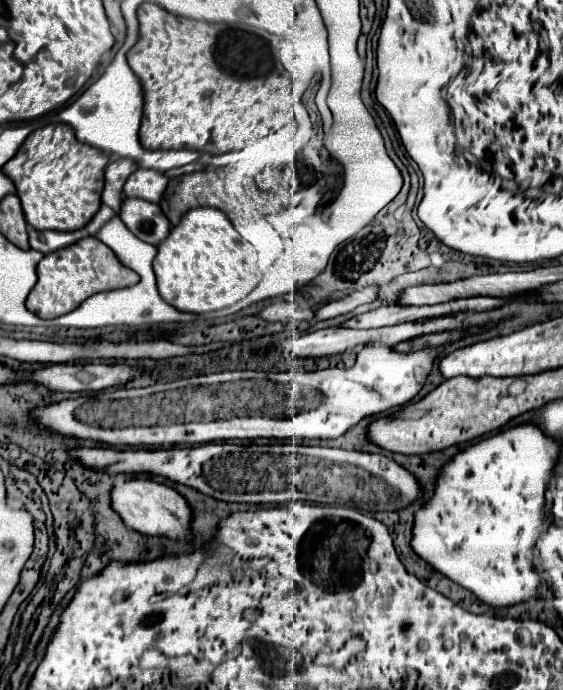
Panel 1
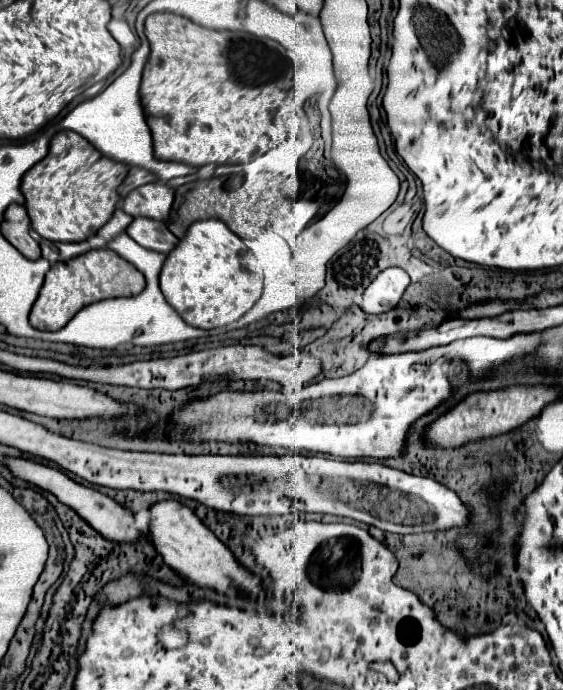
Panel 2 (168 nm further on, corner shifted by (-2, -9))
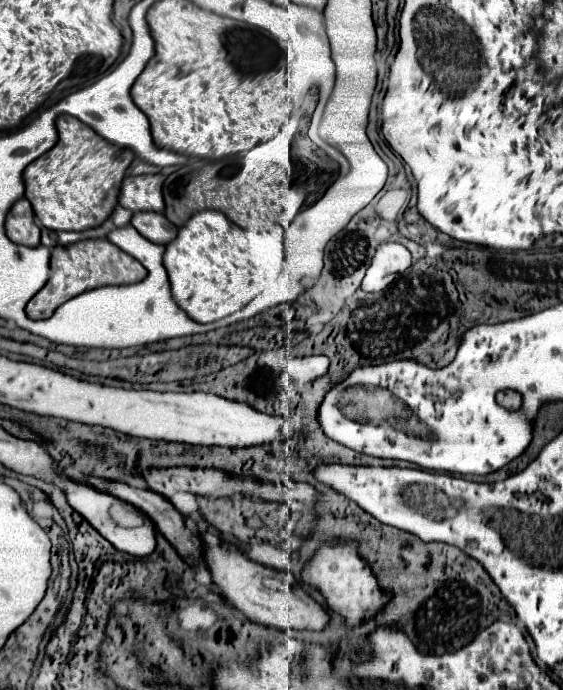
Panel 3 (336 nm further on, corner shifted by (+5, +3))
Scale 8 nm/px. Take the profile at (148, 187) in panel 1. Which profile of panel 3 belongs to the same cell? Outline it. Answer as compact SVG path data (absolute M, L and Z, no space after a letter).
M162 174L154 176L128 176L122 182L120 190L120 206L132 210L132 212L164 212L164 200L162 200Z

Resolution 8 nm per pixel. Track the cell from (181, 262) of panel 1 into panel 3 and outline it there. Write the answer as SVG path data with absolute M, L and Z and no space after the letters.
M202 210L180 228L176 240L166 246L164 268L176 304L200 324L238 312L260 292L254 280L254 266L248 260L244 230L218 210Z

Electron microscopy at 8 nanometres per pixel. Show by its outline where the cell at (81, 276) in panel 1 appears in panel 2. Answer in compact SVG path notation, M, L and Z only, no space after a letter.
M109 248L91 250L67 262L53 264L45 276L43 288L39 292L37 302L31 310L31 324L37 330L59 330L63 328L83 306L89 306L99 300L117 298L117 296L135 296L143 292L145 278L139 270L135 270L127 260L115 254Z

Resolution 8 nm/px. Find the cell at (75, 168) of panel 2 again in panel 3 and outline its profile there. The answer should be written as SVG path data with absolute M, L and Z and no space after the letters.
M60 116L56 126L60 136L58 144L24 170L26 198L34 214L50 230L82 232L86 228L96 228L116 208L120 184L126 168L132 164L134 152L106 142L78 118Z

